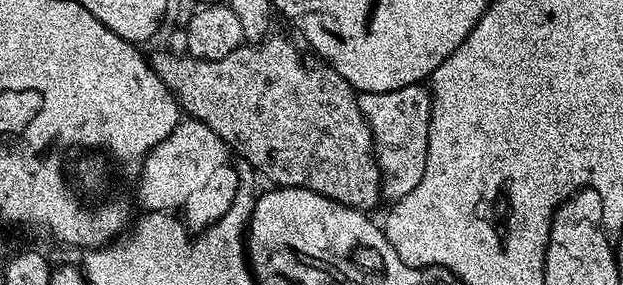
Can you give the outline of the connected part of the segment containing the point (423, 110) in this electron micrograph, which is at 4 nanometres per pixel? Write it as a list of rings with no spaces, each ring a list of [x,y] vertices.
[[[426,85],[406,86],[393,92],[369,92],[358,95],[359,107],[371,129],[375,145],[375,163],[379,166],[381,194],[398,200],[409,196],[425,176],[427,129],[431,126],[431,96]]]

